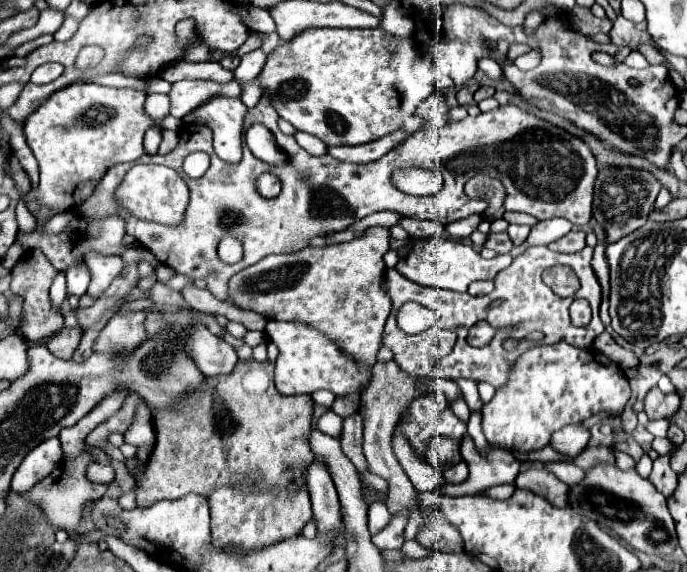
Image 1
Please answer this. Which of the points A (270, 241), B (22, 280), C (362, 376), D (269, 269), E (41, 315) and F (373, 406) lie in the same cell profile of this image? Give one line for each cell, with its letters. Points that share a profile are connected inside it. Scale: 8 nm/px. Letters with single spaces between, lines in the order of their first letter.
A
B E
C
D
F

